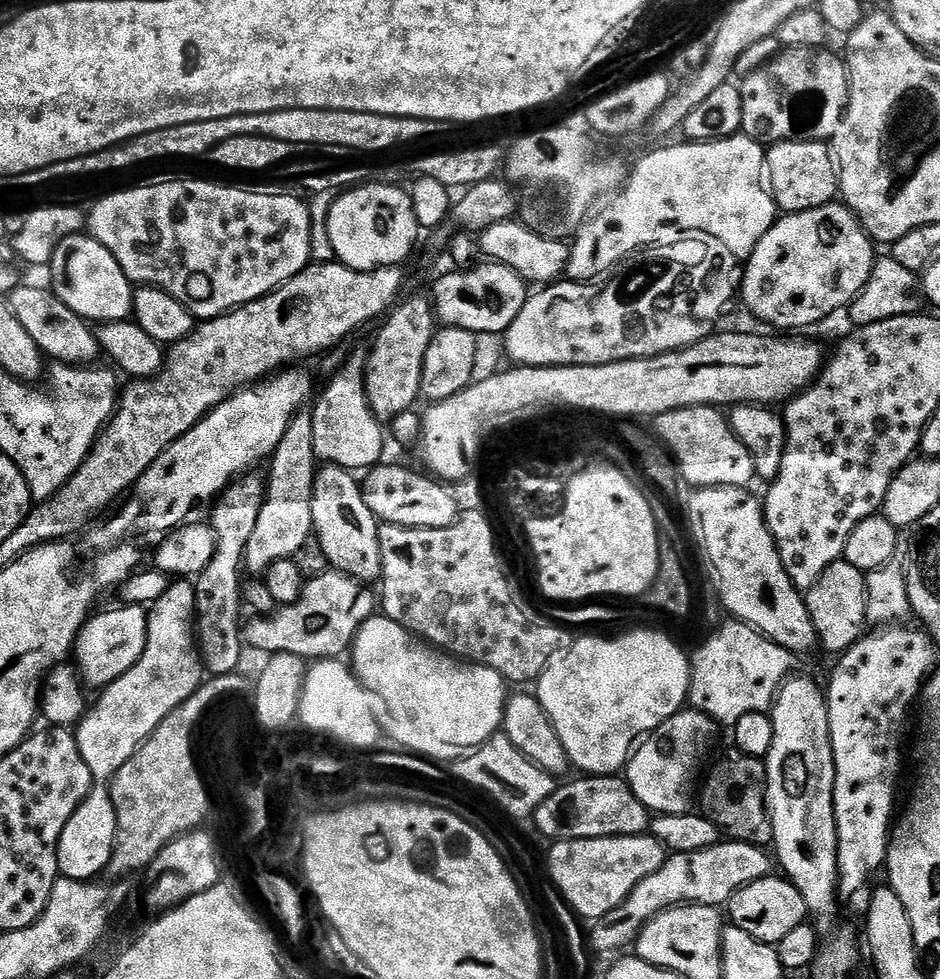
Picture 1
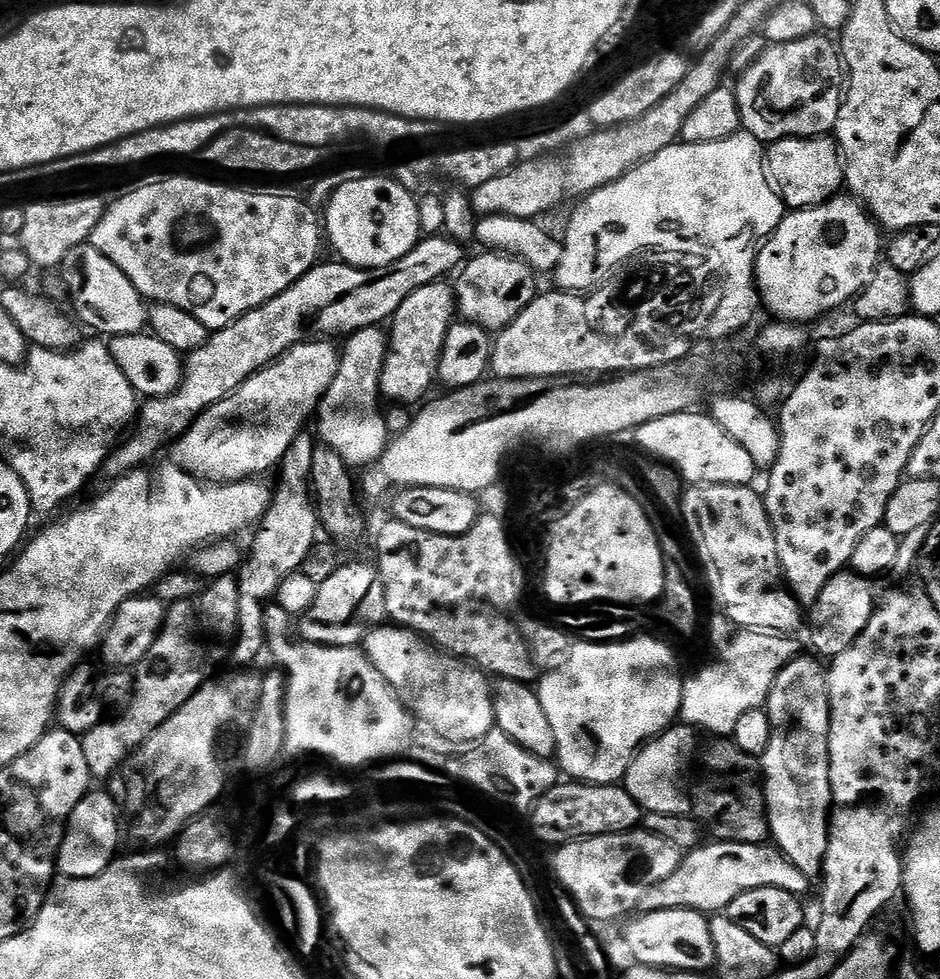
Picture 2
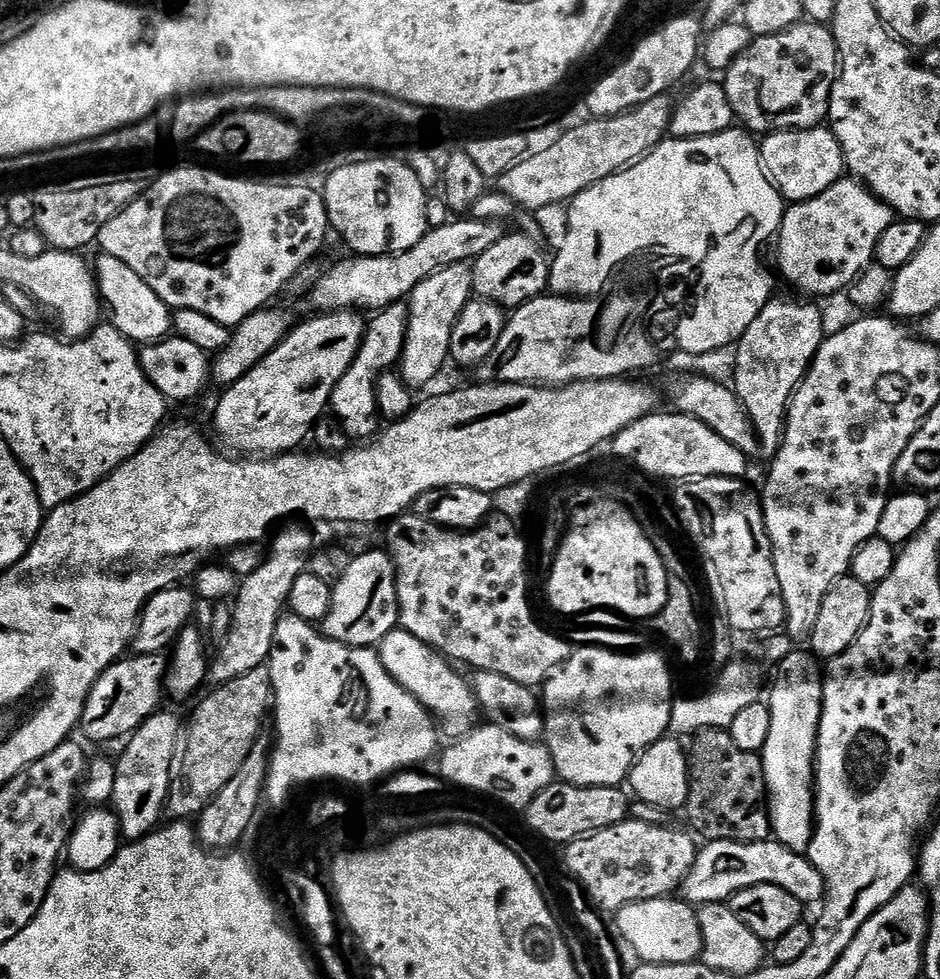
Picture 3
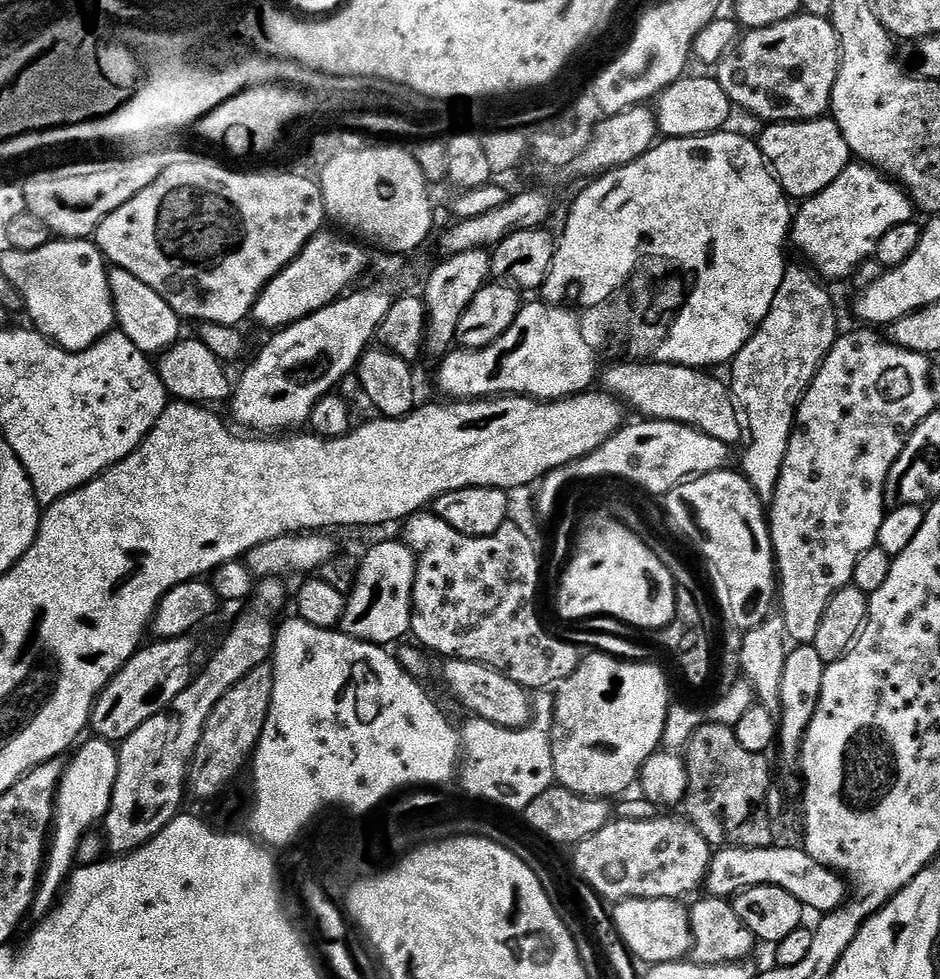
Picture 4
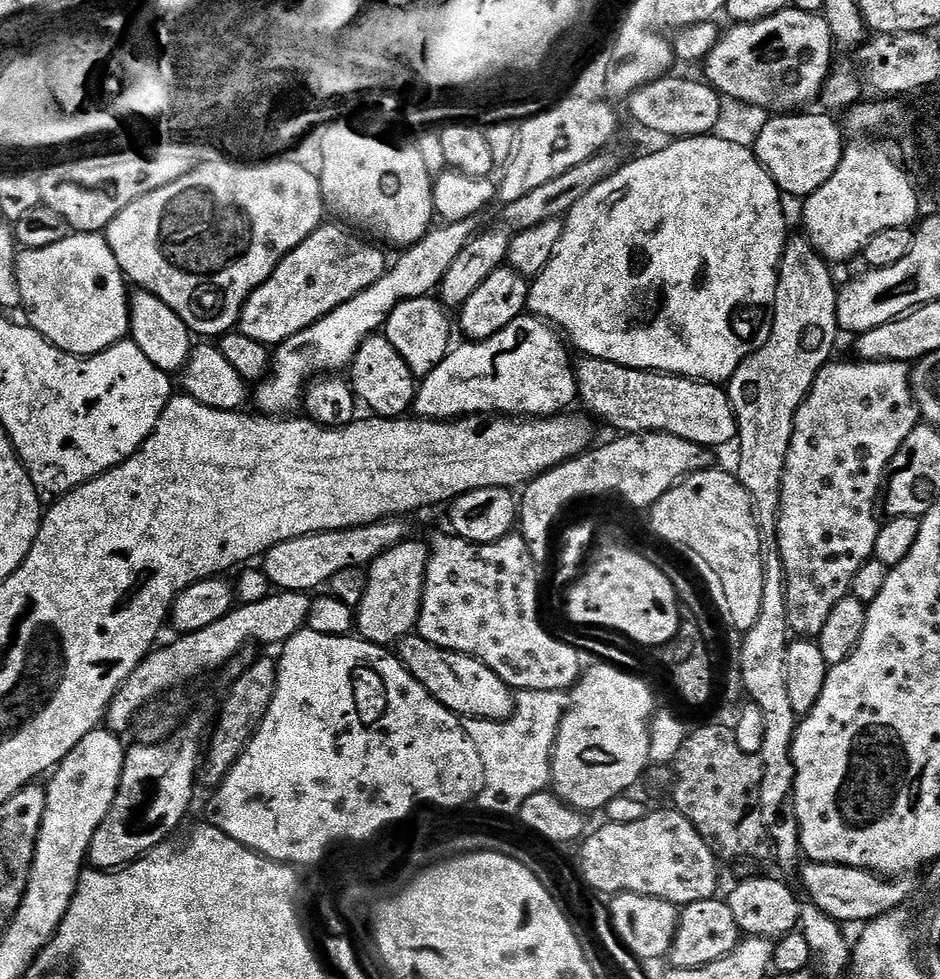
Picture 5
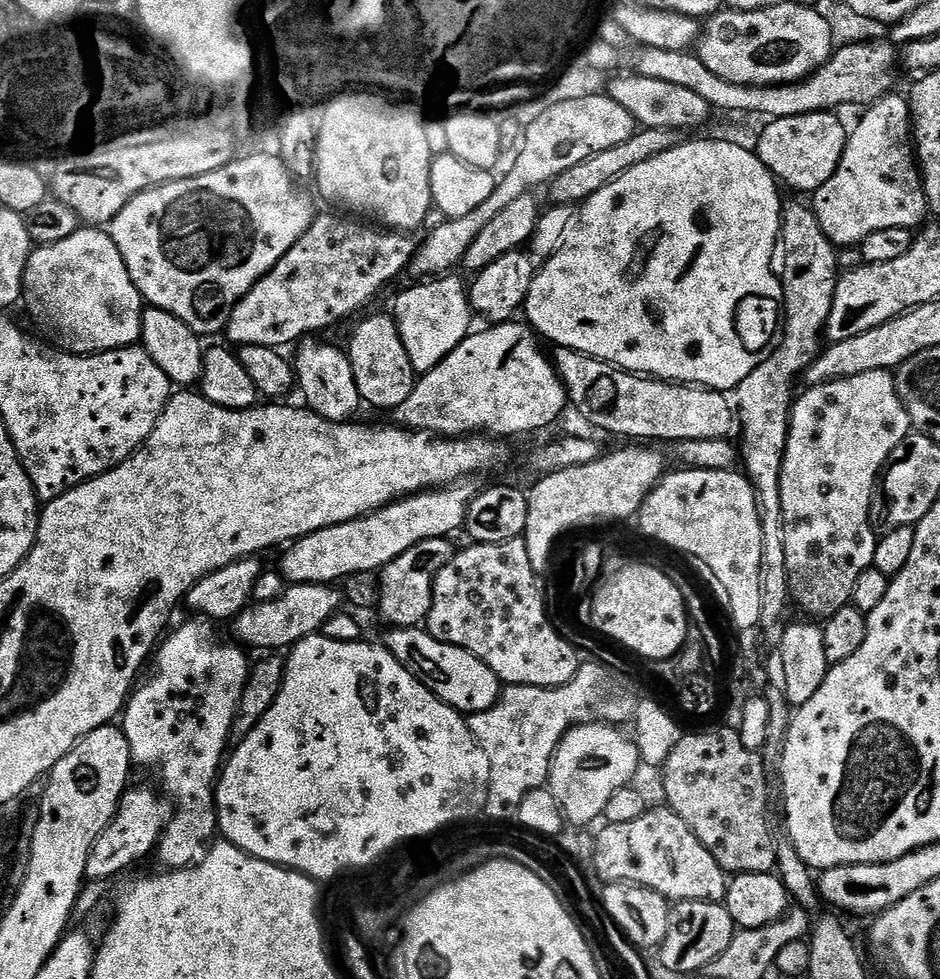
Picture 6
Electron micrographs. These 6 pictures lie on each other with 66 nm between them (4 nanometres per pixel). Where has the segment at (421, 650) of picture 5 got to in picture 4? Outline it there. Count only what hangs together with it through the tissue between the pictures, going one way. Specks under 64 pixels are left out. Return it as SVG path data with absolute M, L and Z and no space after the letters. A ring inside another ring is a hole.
M445 659L444 684L448 692L473 717L494 722L494 726L503 728L526 728L532 722L533 697L529 689L510 682L506 674L493 668L482 666L478 662Z

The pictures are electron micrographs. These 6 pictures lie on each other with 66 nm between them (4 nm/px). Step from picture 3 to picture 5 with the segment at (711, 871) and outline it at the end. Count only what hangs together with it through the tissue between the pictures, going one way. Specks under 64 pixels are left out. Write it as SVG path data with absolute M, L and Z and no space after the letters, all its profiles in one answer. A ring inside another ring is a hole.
M819 862L805 863L800 870L800 880L808 891L807 899L844 926L849 926L848 924L854 923L855 920L867 922L907 905L908 895L912 892L913 877L908 874L889 878L867 872L864 868Z

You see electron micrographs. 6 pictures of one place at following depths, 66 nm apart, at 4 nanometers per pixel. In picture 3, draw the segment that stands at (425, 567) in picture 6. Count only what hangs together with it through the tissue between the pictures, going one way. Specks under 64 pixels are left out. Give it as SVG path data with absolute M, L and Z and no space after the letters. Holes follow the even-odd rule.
M387 551L364 552L361 556L353 555L350 566L346 566L346 574L342 574L342 578L338 578L338 582L332 585L330 610L322 621L323 635L351 648L372 648L380 645L388 634L397 631L399 622L400 607L396 593L396 567L392 565L392 559Z

